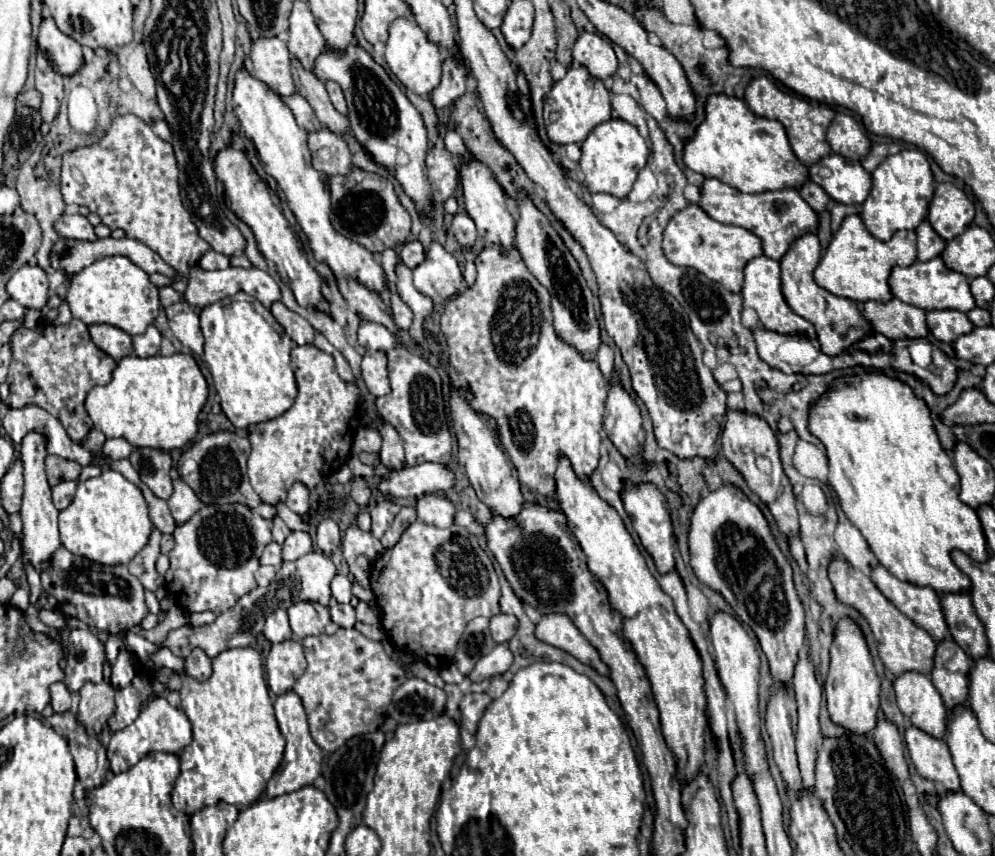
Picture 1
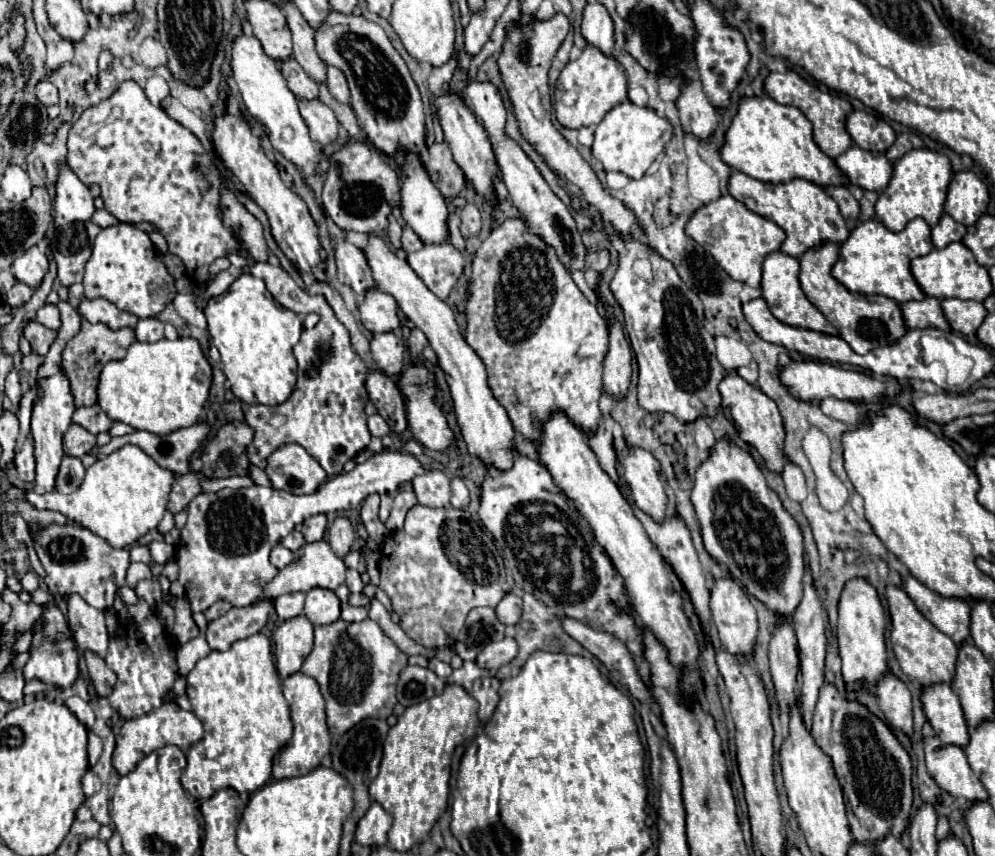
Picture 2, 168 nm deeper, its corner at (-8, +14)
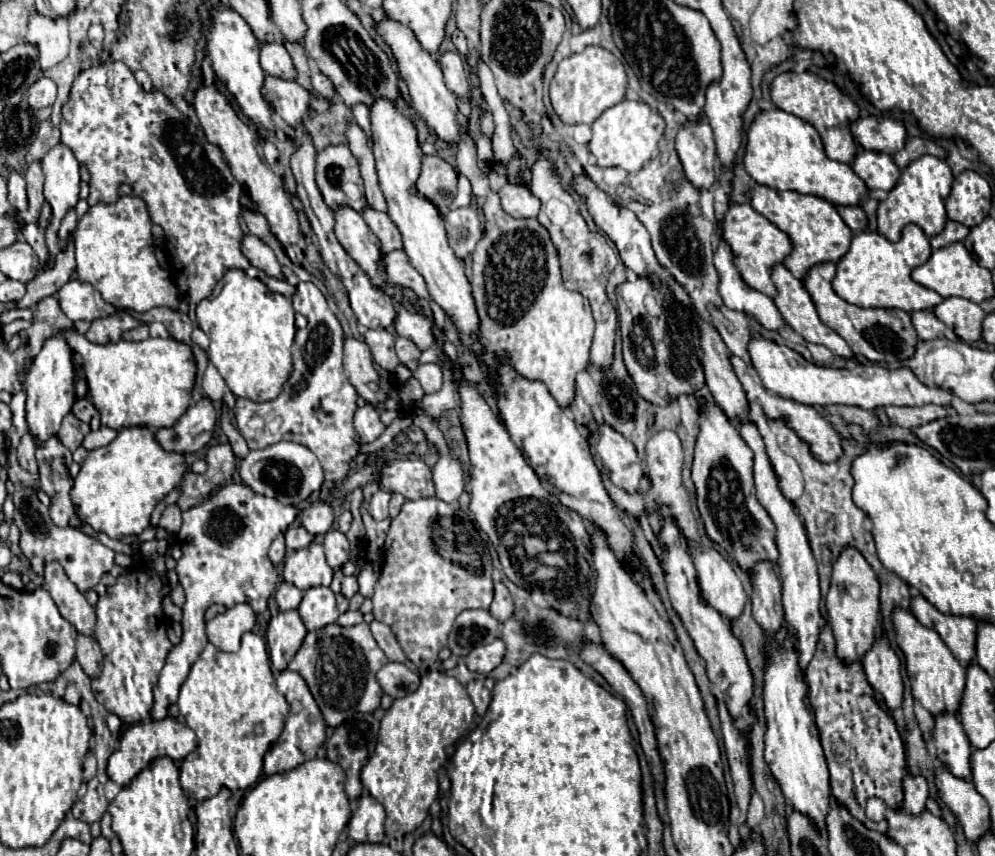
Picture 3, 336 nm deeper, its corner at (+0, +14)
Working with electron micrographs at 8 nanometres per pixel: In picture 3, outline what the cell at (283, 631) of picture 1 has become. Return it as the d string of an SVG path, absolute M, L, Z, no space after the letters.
M282 582L276 590L276 602L280 606L280 610L294 610L298 608L300 600L302 600L304 592L298 590L296 586L292 586L290 582Z

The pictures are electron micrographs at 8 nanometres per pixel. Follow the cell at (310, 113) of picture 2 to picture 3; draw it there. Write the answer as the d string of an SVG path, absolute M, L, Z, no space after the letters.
M266 76L262 94L268 100L272 112L284 118L290 126L298 126L310 114L312 96L296 80L282 80L276 76Z

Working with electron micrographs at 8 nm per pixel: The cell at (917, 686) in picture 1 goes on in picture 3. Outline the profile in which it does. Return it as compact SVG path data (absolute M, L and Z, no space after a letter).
M940 714L936 718L934 728L934 748L938 760L958 778L970 780L970 766L968 758L972 754L972 746L968 742L968 736L958 722L956 714Z

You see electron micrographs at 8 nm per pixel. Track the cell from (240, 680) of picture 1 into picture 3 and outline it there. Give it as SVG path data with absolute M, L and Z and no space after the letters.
M246 632L242 636L242 646L238 652L228 654L208 644L200 658L194 662L186 682L180 688L178 710L184 722L196 732L198 748L188 754L180 766L180 784L188 798L206 800L216 796L220 788L230 790L246 790L258 782L262 776L262 758L270 744L280 736L290 706L282 694L276 690L276 682L272 676L270 658L266 652L266 642L262 636L254 632Z

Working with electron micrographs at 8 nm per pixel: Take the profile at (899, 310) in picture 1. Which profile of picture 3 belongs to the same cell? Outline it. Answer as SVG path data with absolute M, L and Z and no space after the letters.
M914 312L912 314L912 324L920 336L920 340L936 340L936 338L946 338L956 341L957 336L954 331L940 322L934 312Z

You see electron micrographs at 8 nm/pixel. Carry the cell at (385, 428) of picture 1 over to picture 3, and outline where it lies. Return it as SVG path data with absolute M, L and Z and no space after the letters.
M344 340L344 370L358 396L362 396L368 404L376 404L388 398L388 386L380 380L380 374L374 368L372 354L364 340Z

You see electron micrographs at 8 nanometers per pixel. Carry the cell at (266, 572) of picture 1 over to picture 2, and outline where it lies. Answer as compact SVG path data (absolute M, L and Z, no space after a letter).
M276 546L274 550L272 550L272 554L270 554L270 562L276 566L276 568L284 568L284 566L288 566L290 562L294 560L294 554L290 552L290 550L286 550L284 546Z

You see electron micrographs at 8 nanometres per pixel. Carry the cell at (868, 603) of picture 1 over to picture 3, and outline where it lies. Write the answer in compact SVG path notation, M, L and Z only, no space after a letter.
M894 610L892 622L896 628L896 642L906 656L906 672L912 684L912 696L926 710L930 710L932 716L940 716L944 712L956 714L960 708L960 698L964 694L966 668L960 666L960 662L952 656L936 630L922 626L908 610Z

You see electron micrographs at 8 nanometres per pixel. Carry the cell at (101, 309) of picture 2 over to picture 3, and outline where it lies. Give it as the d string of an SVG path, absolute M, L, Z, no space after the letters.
M68 280L58 290L58 302L62 312L74 322L76 320L92 322L96 318L104 318L116 312L112 304L102 300L100 292L92 284L80 280Z

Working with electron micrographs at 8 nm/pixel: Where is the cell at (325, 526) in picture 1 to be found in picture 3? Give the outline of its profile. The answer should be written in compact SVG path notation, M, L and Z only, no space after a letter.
M338 530L326 532L324 550L326 550L326 560L328 560L332 570L340 570L344 566L344 562L350 558L348 538L342 532L338 532Z

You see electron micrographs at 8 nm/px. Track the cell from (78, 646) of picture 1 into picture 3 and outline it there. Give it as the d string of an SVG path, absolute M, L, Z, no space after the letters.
M48 562L44 568L44 588L50 592L52 600L56 602L60 614L80 632L90 636L96 624L96 612L76 590L76 586L68 580L64 568L58 562Z

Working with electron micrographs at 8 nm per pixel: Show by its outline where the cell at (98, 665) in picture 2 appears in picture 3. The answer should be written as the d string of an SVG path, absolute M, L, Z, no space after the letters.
M78 634L76 638L76 660L80 662L82 670L94 678L94 676L100 676L100 670L102 670L102 650L96 642L94 636L84 636L84 634Z

